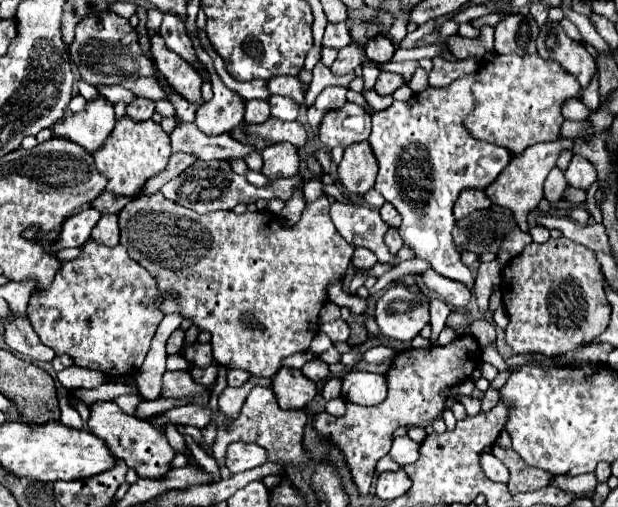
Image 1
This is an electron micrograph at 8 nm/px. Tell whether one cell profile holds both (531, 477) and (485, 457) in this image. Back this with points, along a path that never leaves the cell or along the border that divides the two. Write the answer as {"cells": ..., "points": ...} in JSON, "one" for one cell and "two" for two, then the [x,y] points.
{"cells":"two","points":[[490,450],[509,471],[507,483]]}

